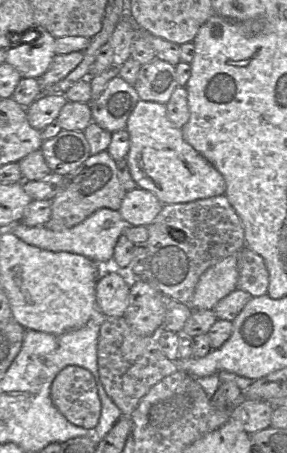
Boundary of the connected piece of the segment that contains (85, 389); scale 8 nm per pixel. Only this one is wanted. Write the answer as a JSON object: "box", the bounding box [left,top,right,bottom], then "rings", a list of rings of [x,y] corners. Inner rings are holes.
{"box":[50,365,101,431],"rings":[[[75,365],[63,368],[52,382],[50,397],[70,423],[89,431],[97,426],[101,401],[95,379],[87,369]]]}

